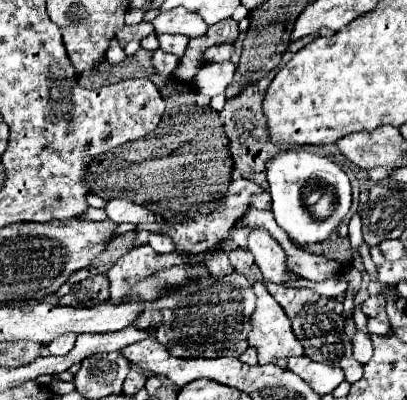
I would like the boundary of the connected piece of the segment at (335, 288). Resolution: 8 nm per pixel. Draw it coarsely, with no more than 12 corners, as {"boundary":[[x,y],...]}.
{"boundary":[[343,277],[320,283],[292,281],[290,288],[305,287],[321,296],[336,298],[347,289]]}

